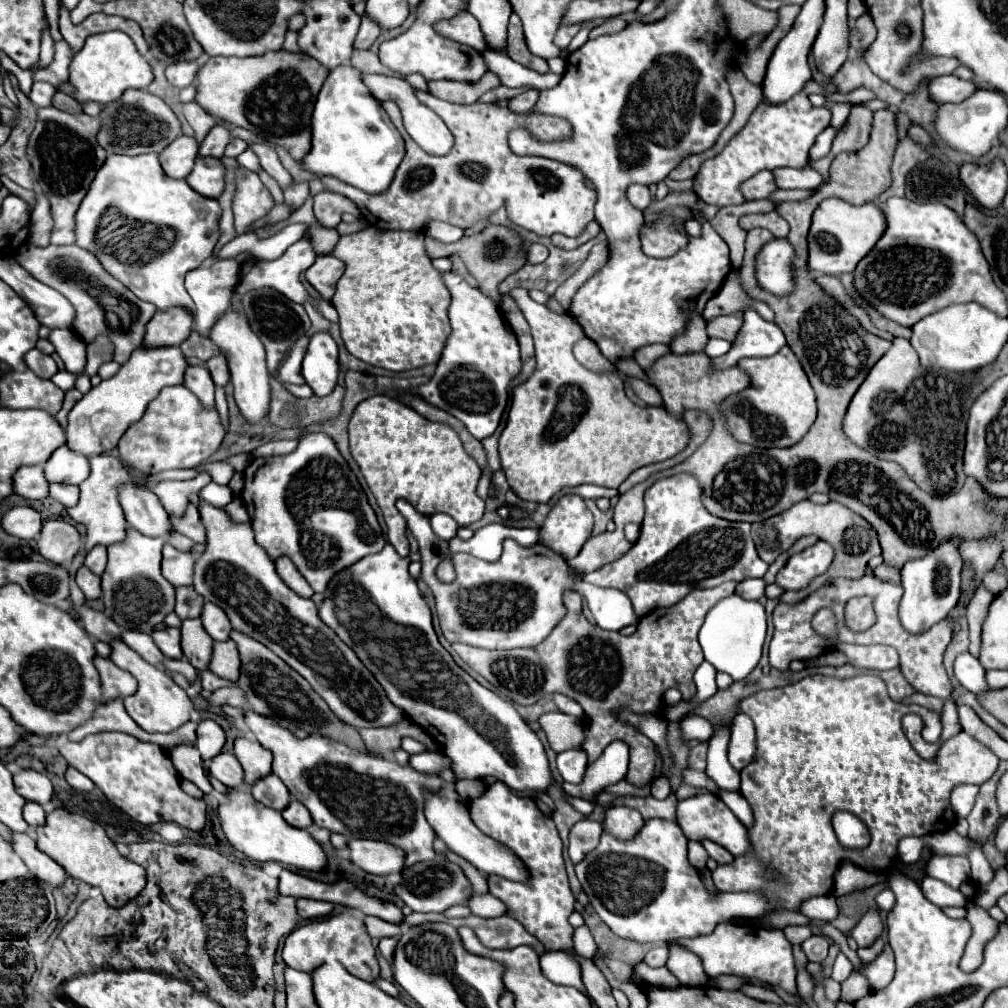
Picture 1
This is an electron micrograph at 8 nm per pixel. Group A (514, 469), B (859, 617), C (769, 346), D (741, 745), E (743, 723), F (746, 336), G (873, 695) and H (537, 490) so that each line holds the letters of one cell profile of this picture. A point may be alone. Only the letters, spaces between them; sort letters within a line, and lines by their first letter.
A H
B
C F
D E
G

